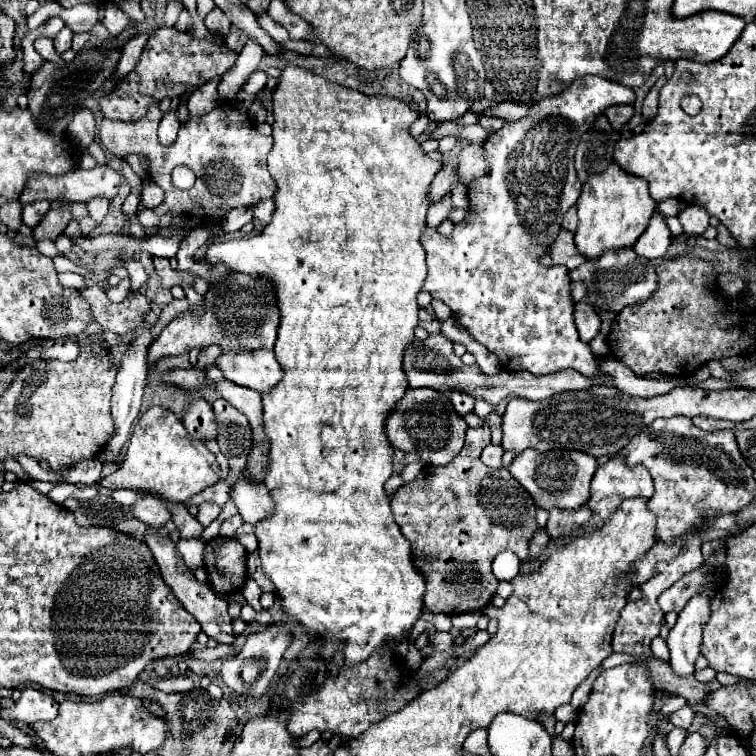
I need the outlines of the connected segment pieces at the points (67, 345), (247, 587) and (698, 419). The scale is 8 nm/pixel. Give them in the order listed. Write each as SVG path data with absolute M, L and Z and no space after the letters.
M56 340L46 352L42 358L46 360L62 360L62 362L72 362L78 358L78 352L80 352L80 346L72 340Z
M248 578L244 584L242 584L242 596L246 598L246 602L256 610L256 612L260 612L262 610L262 606L260 606L260 594L262 594L262 590L260 590L260 586L252 580L252 578Z
M694 416L692 422L702 428L702 430L738 430L740 424L730 422L730 420L716 420L716 418L706 418L706 416Z

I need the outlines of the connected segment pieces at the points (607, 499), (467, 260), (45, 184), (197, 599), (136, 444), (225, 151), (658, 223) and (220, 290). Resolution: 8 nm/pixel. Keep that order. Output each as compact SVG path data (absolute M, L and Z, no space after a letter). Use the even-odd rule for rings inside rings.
M616 454L596 470L588 508L602 520L608 520L624 500L650 498L652 494L654 486L650 472L644 466L628 468L624 458Z
M586 76L576 80L562 94L534 104L522 120L508 122L486 138L486 174L468 184L470 220L456 224L450 236L440 236L432 228L426 228L422 234L428 264L424 290L430 292L432 298L450 306L454 318L470 332L474 340L500 358L504 370L528 370L536 376L544 376L570 368L592 380L592 384L602 384L602 372L596 356L578 338L576 324L572 322L574 302L570 300L568 268L542 266L538 258L548 252L552 240L560 232L566 210L576 204L582 192L582 184L574 170L574 152L584 130L588 130L608 106L634 104L634 100L636 94L632 88L602 76Z
M94 166L92 170L74 168L72 172L62 174L62 176L32 174L28 178L26 190L20 196L20 204L26 206L26 204L38 202L38 200L50 200L50 202L54 202L54 200L60 200L60 198L66 198L66 200L72 200L72 202L86 202L86 200L90 200L94 196L102 196L102 198L112 200L118 194L118 188L120 188L120 174L116 170L112 170L110 166Z
M164 526L152 528L146 534L146 544L148 544L148 548L150 548L150 552L152 552L152 556L154 556L156 564L158 564L160 576L170 586L170 590L176 594L176 598L182 602L182 606L200 622L202 630L220 644L234 644L236 636L232 634L232 618L228 614L228 604L222 598L214 596L214 592L206 584L198 582L192 576L192 572L188 572L188 568L184 568L184 560L180 560L178 552L176 552L176 544L168 536L168 530Z
M154 406L138 418L126 458L120 468L102 478L100 484L110 490L130 488L162 496L168 502L184 504L204 488L216 484L218 478L220 466L216 462L216 456L204 444L200 444L200 440L192 440L182 422L170 410Z
M158 104L148 108L144 120L136 120L132 124L102 120L100 122L100 142L102 146L122 158L126 154L144 154L150 160L148 174L150 178L164 190L164 202L156 208L138 212L138 222L144 228L158 228L160 218L164 214L194 214L196 218L214 218L222 220L230 210L242 206L254 206L260 200L272 198L276 192L276 182L272 180L266 164L266 156L272 148L272 136L262 136L248 120L248 116L240 114L232 104L218 106L210 114L188 118L180 126L178 140L172 146L162 146L158 142L156 130L162 113ZM176 166L188 166L196 174L196 184L190 190L178 190L172 186L170 176Z
M656 212L648 222L646 232L634 244L634 251L638 255L652 260L652 258L664 256L670 242L672 242L672 234L664 222L664 216L660 212Z
M232 272L222 282L208 288L208 292L204 294L204 304L208 306L182 312L162 330L162 334L148 348L150 364L154 364L162 356L178 356L190 352L192 348L202 350L210 344L220 346L222 352L274 348L282 316L276 302L276 290L264 276Z

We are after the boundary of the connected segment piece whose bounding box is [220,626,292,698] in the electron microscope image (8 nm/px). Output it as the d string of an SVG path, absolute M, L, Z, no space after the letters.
M266 626L264 630L250 634L240 654L234 656L232 660L224 660L222 670L220 670L222 680L226 682L230 690L242 692L244 696L252 696L252 698L264 696L272 684L272 678L278 672L278 664L282 660L284 650L290 646L290 642L292 638L286 634L286 630L282 630L282 626Z

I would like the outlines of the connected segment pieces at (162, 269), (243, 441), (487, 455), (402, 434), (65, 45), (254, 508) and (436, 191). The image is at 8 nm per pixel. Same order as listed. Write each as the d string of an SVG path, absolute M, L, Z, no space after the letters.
M154 258L154 268L156 268L156 272L158 272L158 276L162 278L162 282L164 282L166 288L172 288L172 286L176 286L176 284L182 286L184 282L192 284L194 278L196 278L192 272L180 272L180 270L170 268L170 264L168 264L166 258Z
M216 400L212 404L214 412L216 412L216 422L220 428L220 436L218 436L218 446L220 452L228 458L230 464L230 478L228 484L232 486L234 478L238 478L238 472L242 472L244 460L248 458L248 450L252 450L252 428L248 424L248 418L234 408L230 402L226 400Z
M488 444L484 450L482 450L482 462L490 468L502 468L502 454L504 450L496 444Z
M432 388L406 390L406 396L400 400L396 410L386 420L386 434L394 448L410 452L420 452L422 464L448 464L464 446L464 418L458 416L444 392Z
M62 28L56 36L54 36L54 48L58 54L62 54L64 50L70 48L70 42L72 42L72 30L70 28Z
M240 476L238 482L232 486L230 496L240 510L240 516L248 524L258 524L274 512L274 500L270 496L270 490L264 484L248 484L244 476Z
M444 162L444 166L440 168L440 172L436 174L436 178L432 182L432 188L430 188L430 204L442 200L444 194L450 192L450 186L452 186L454 176L456 176L454 166L456 166L456 162Z

